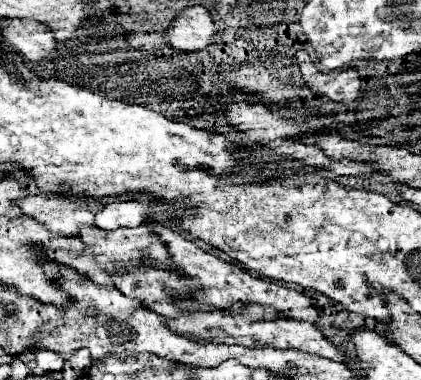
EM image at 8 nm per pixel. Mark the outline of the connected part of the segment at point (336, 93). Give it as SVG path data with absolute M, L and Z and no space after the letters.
M302 62L300 64L302 78L306 86L316 94L316 96L326 96L334 102L344 102L350 104L356 100L360 92L360 74L354 68L348 68L344 72L318 72L314 62Z

